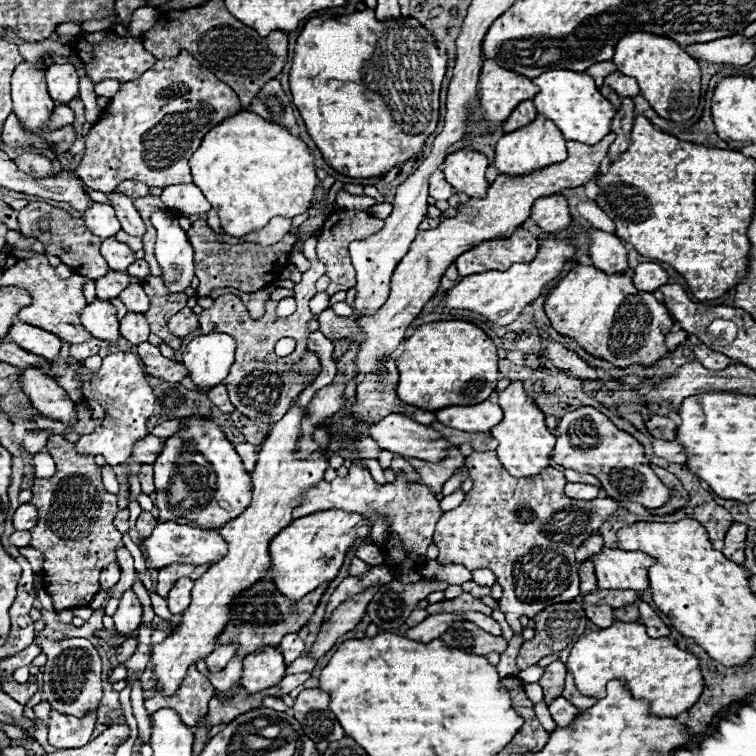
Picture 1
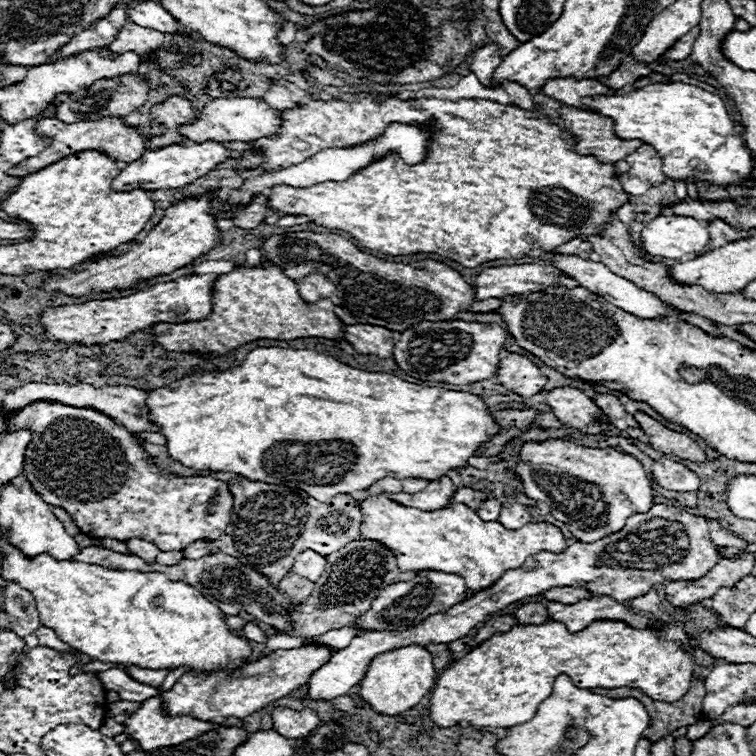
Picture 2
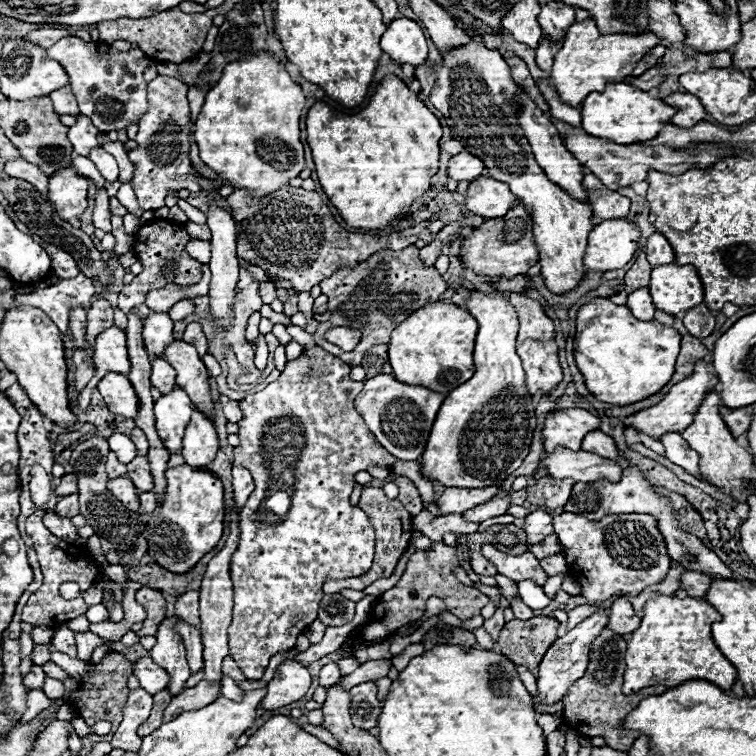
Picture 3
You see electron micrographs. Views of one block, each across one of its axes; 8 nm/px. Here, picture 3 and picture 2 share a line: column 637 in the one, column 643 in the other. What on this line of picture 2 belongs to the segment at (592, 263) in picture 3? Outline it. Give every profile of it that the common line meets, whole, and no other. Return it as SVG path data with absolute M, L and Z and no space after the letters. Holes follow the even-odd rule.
M656 216L640 232L642 250L650 256L680 260L684 254L698 252L710 236L704 222L690 216Z

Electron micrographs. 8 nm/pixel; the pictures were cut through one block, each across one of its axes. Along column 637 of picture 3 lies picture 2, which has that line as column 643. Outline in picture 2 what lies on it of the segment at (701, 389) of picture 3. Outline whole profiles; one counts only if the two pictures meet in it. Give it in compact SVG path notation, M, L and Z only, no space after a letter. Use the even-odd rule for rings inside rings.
M636 412L634 420L650 436L650 444L654 446L654 450L658 450L662 454L674 454L682 460L690 460L690 462L696 462L696 464L706 462L704 450L692 438L688 438L686 434L668 430L666 426L662 426L654 418L646 416L644 412Z

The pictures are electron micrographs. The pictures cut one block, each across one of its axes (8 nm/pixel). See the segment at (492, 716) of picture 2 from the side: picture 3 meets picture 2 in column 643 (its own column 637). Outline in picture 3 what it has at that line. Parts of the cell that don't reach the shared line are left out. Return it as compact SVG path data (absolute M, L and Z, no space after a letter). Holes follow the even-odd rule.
M658 596L644 604L642 614L642 624L636 632L630 634L624 656L624 694L634 694L640 688L654 684L672 688L686 680L708 680L724 690L736 682L736 668L724 658L712 640L710 626L722 616L708 602L702 598Z

